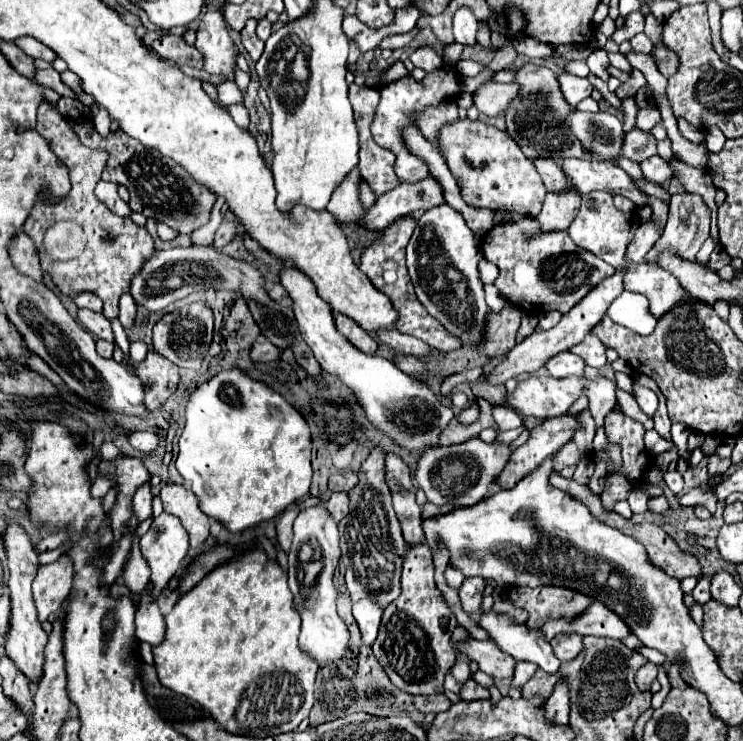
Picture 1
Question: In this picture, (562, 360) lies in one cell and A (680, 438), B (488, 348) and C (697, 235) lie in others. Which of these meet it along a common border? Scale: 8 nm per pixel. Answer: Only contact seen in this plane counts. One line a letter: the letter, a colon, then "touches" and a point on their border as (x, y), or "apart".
A: apart
B: apart
C: apart

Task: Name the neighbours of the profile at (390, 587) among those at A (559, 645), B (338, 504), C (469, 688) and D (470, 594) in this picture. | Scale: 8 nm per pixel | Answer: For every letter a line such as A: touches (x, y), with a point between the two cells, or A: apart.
A: apart
B: touches (348, 508)
C: apart
D: apart

